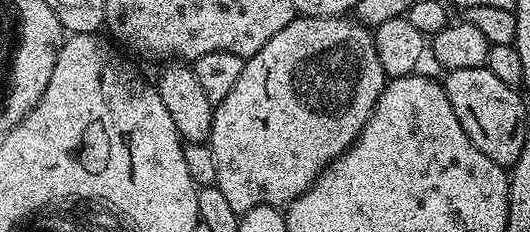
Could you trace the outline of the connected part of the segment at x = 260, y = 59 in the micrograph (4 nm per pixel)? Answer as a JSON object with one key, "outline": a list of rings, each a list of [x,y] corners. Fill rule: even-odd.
{"outline":[[[297,16],[293,18],[282,32],[270,36],[266,44],[257,54],[247,59],[242,68],[242,76],[234,84],[234,89],[226,95],[226,100],[215,103],[212,112],[212,136],[210,145],[214,152],[214,168],[216,169],[216,187],[226,196],[230,208],[234,208],[236,214],[242,215],[255,206],[274,206],[277,208],[287,207],[289,202],[294,201],[300,194],[304,194],[316,177],[328,167],[336,158],[340,157],[352,147],[352,143],[360,137],[362,128],[368,123],[368,118],[376,106],[378,96],[384,91],[386,75],[382,64],[378,60],[376,40],[373,31],[367,26],[361,26],[359,22],[348,16],[334,18],[306,18]]]}

